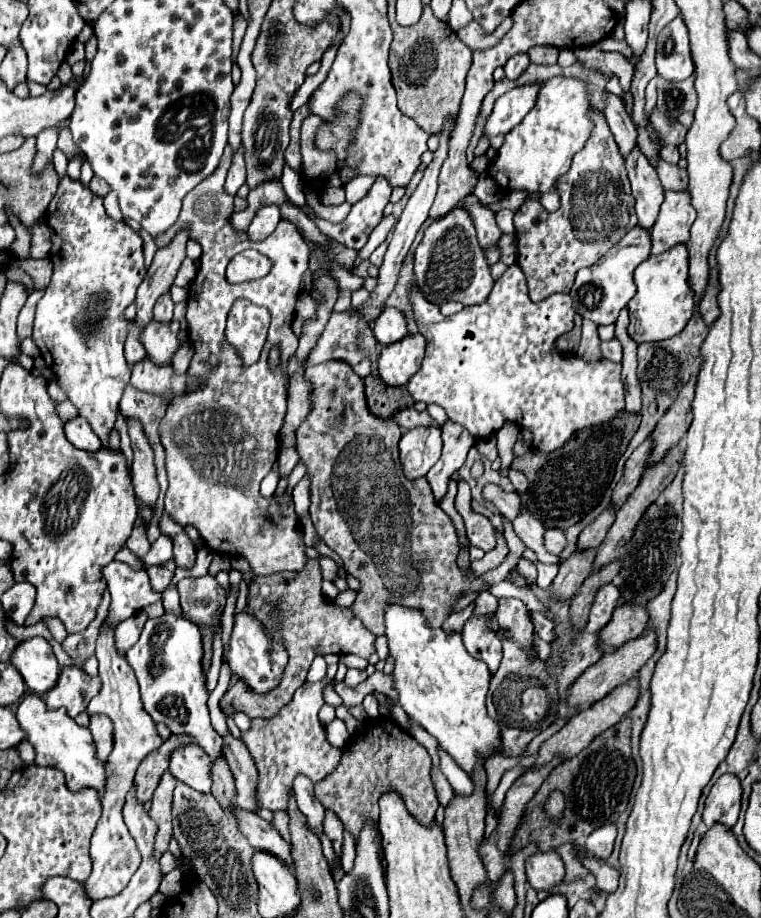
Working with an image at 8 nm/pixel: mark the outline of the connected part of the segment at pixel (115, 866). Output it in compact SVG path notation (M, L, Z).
M113 630L99 634L95 656L99 660L101 690L89 702L87 712L89 712L89 716L105 714L113 722L113 752L107 760L107 788L105 788L105 794L101 798L103 812L101 812L99 824L97 824L93 838L91 838L93 872L85 880L87 894L93 900L99 900L99 898L119 894L127 886L127 882L131 880L131 876L135 874L135 870L141 864L141 856L139 856L139 850L135 848L135 840L131 838L131 834L123 822L123 804L125 804L127 792L133 788L133 774L135 774L137 764L143 760L145 754L149 754L161 746L161 738L157 736L155 722L143 710L143 702L139 700L137 678L135 678L131 666L127 664L125 656L117 654L117 650L115 650Z

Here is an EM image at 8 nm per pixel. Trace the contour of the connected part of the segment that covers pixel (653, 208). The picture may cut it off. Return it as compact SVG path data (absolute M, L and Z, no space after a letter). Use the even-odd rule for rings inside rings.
M635 146L635 152L631 152L631 156L625 156L625 168L633 188L639 226L649 230L655 224L665 190L657 178L655 168L649 164L647 156L641 152L639 146Z

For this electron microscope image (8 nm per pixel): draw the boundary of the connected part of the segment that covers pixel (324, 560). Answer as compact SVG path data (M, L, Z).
M320 555L317 560L321 567L322 578L333 582L338 575L338 566L335 561L324 555Z

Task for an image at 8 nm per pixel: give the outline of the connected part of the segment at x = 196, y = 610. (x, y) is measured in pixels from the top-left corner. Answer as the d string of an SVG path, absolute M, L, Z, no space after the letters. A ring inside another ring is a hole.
M205 574L201 578L183 578L179 584L183 616L199 626L205 626L217 634L221 626L221 612L227 602L227 592L215 580L215 576Z

